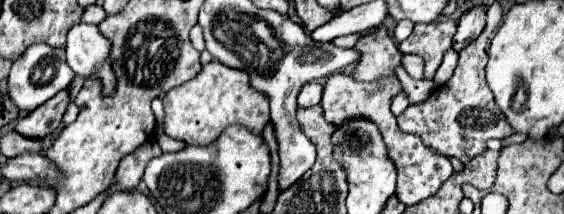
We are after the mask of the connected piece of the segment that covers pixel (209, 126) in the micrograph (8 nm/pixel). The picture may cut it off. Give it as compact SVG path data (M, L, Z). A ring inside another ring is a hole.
M210 61L208 65L202 67L202 71L194 79L170 89L164 95L164 113L166 113L164 121L166 135L182 139L188 145L214 143L222 135L222 131L230 125L242 125L248 131L260 135L270 121L268 97L252 89L248 73L224 67L218 61Z

